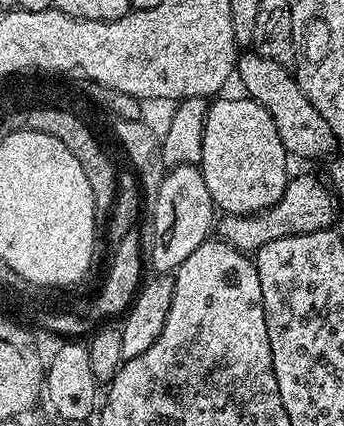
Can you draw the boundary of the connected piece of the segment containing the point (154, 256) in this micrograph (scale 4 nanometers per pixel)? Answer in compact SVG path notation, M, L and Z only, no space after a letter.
M183 163L170 168L162 181L158 196L153 200L151 225L151 249L148 248L149 263L159 273L178 270L197 246L204 243L212 234L217 209L209 193L202 170L196 164Z

